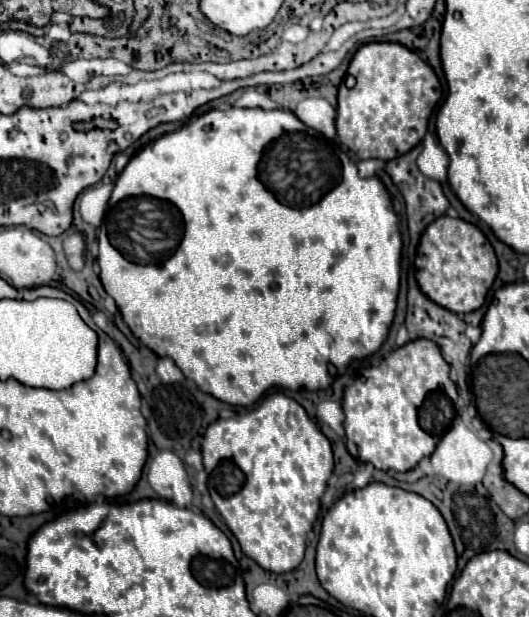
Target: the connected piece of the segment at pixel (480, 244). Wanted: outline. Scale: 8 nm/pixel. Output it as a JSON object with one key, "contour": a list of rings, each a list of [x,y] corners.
{"contour":[[[441,216],[429,224],[421,236],[415,268],[421,290],[429,294],[433,302],[453,310],[455,314],[467,314],[481,308],[485,302],[485,296],[499,272],[499,262],[493,246],[477,226],[461,218]]]}

